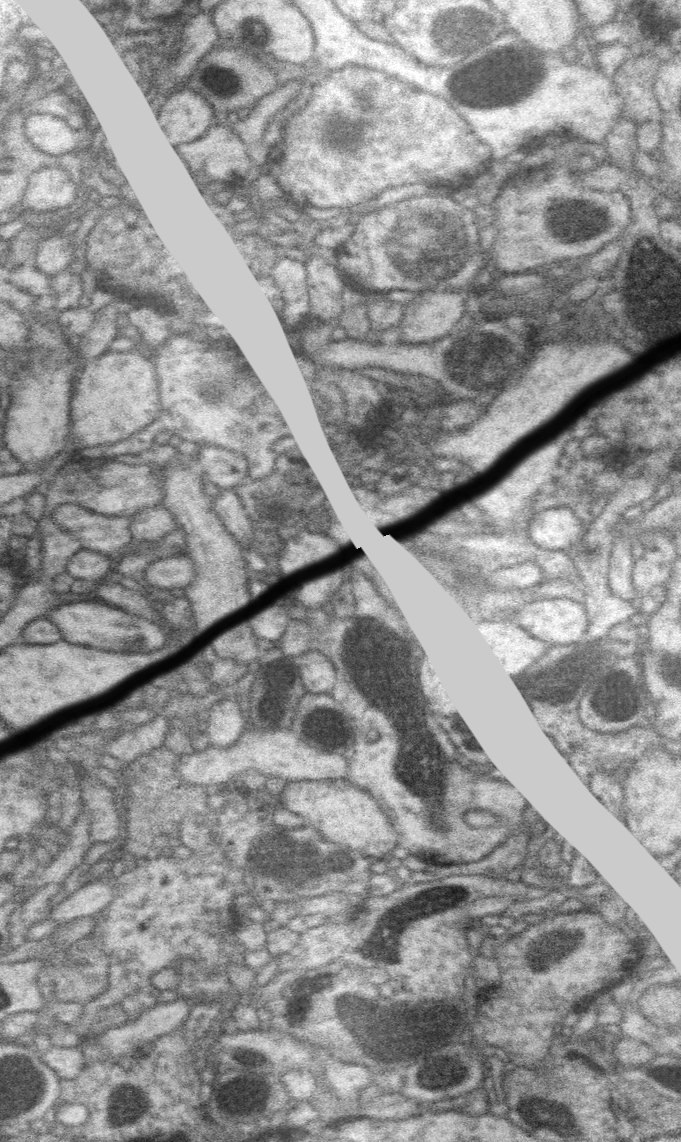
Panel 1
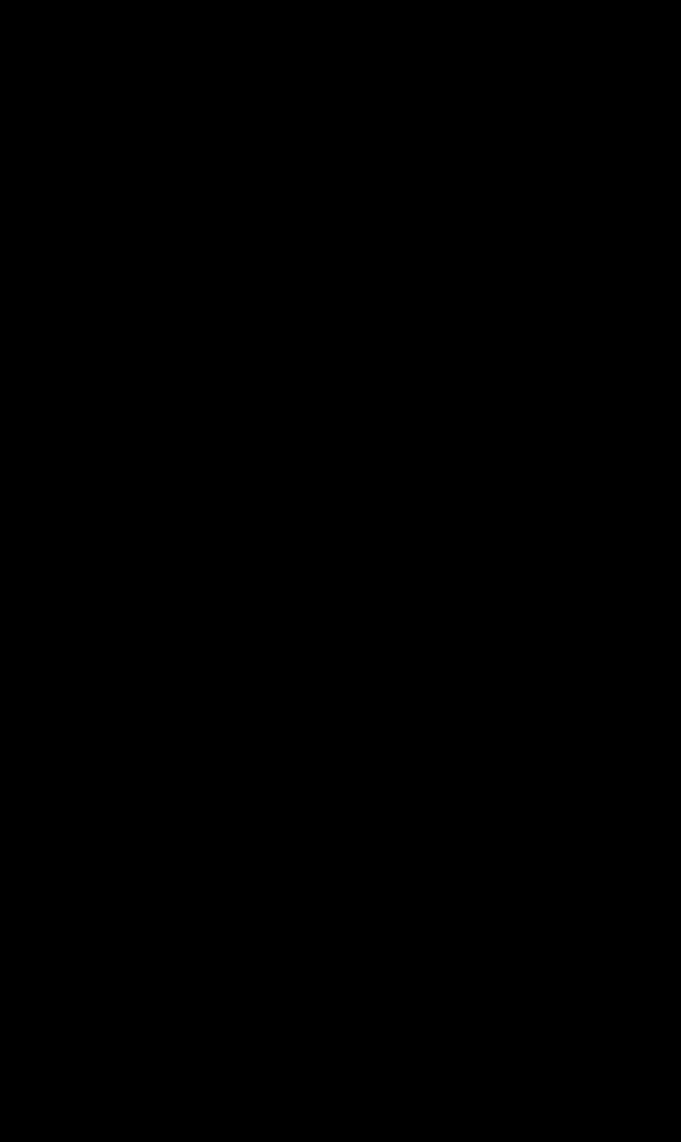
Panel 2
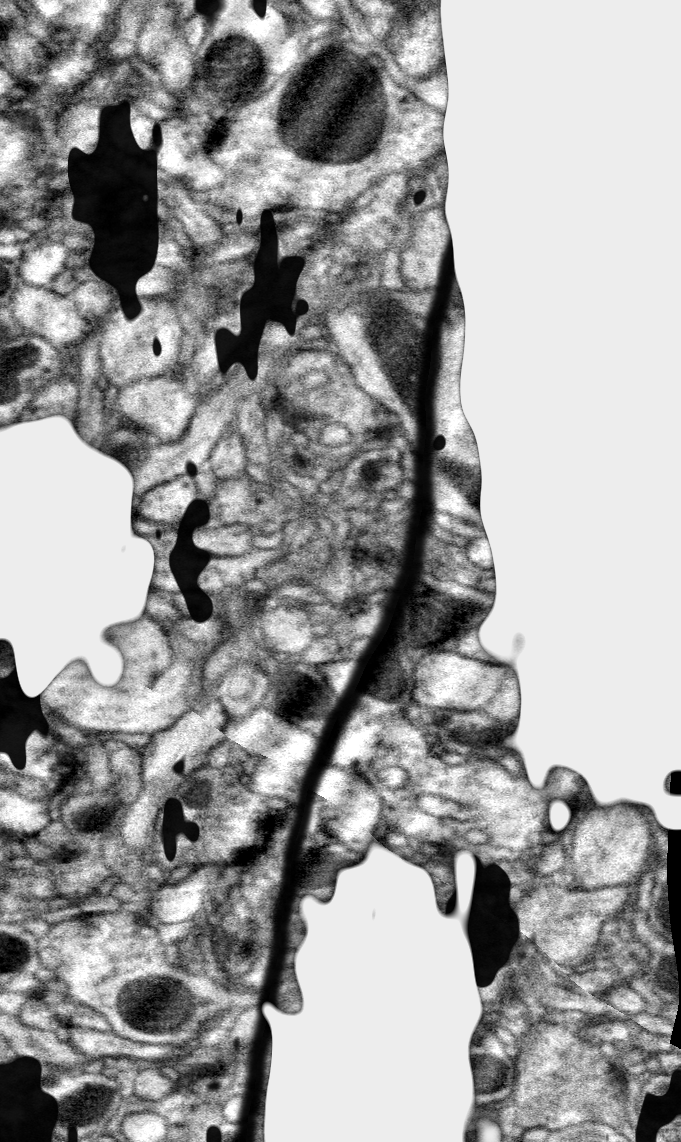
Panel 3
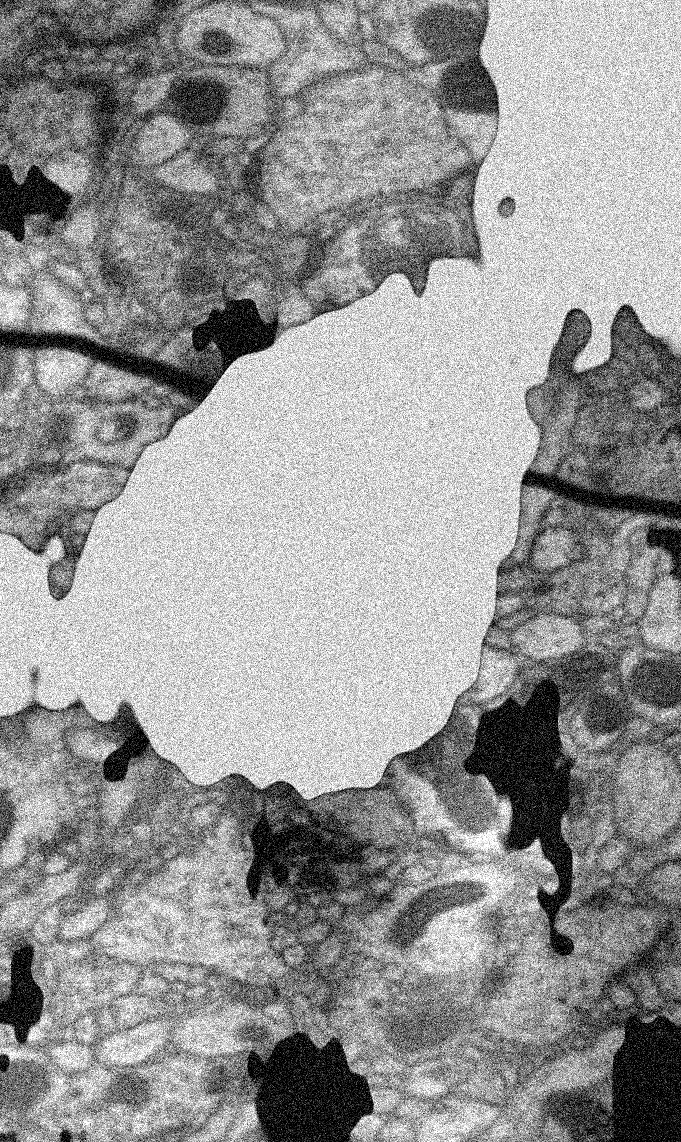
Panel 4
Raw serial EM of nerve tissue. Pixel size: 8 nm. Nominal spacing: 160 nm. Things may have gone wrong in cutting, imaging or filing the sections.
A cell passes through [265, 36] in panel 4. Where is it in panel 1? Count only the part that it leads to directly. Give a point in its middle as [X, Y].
[266, 23]

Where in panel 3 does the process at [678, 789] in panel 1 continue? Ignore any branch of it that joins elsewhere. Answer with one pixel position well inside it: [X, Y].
[611, 845]

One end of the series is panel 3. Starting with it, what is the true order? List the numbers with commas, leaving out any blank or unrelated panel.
3, 1, 4

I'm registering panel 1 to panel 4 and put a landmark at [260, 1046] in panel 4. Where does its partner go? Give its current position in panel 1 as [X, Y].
[231, 1059]

